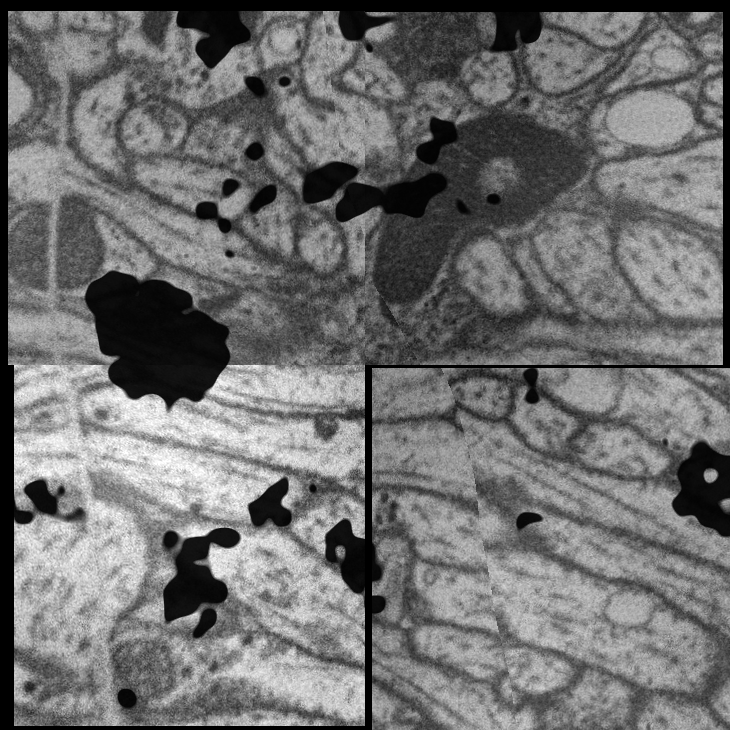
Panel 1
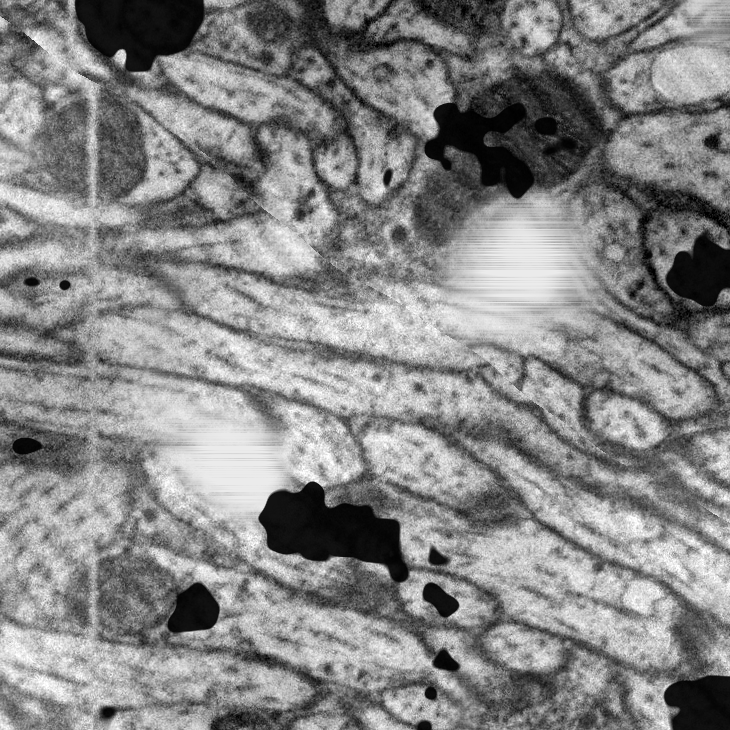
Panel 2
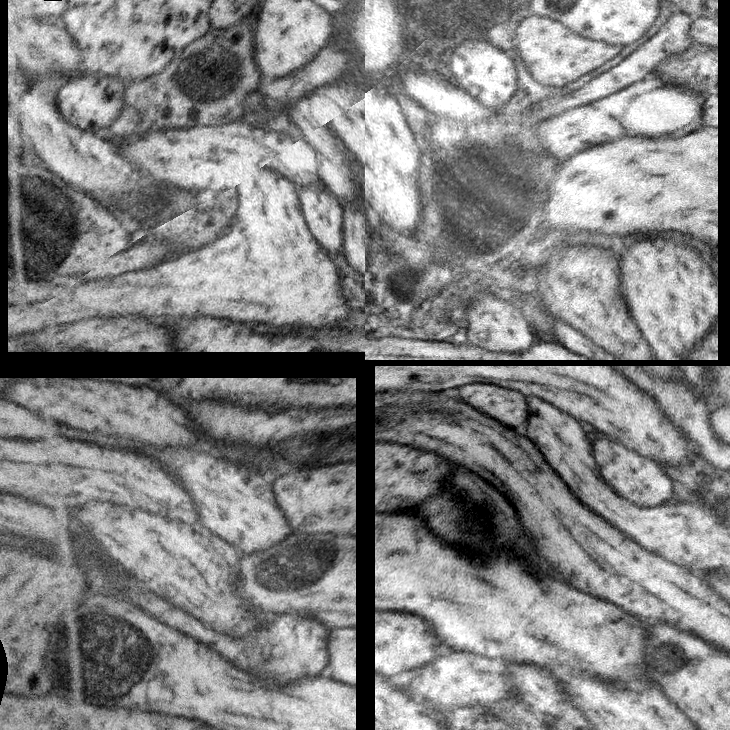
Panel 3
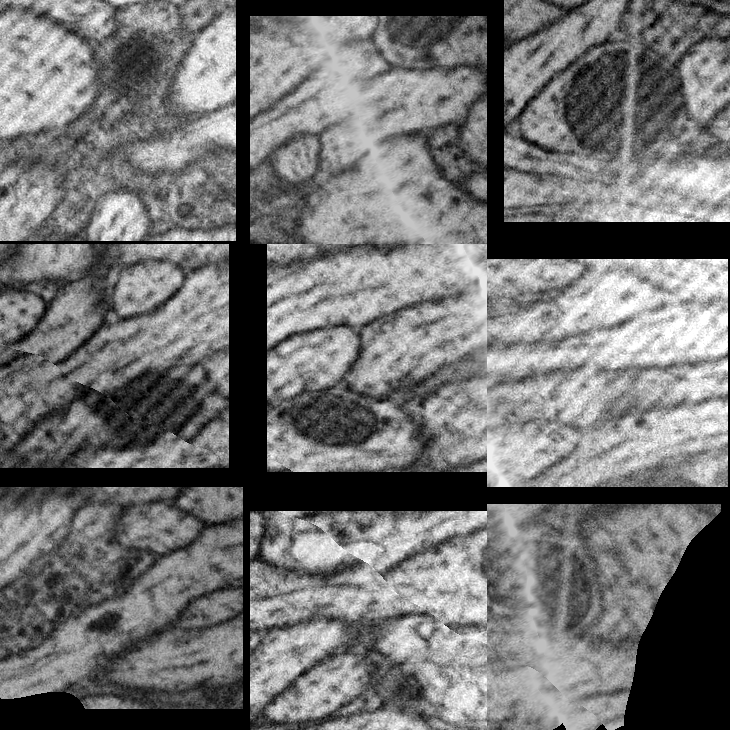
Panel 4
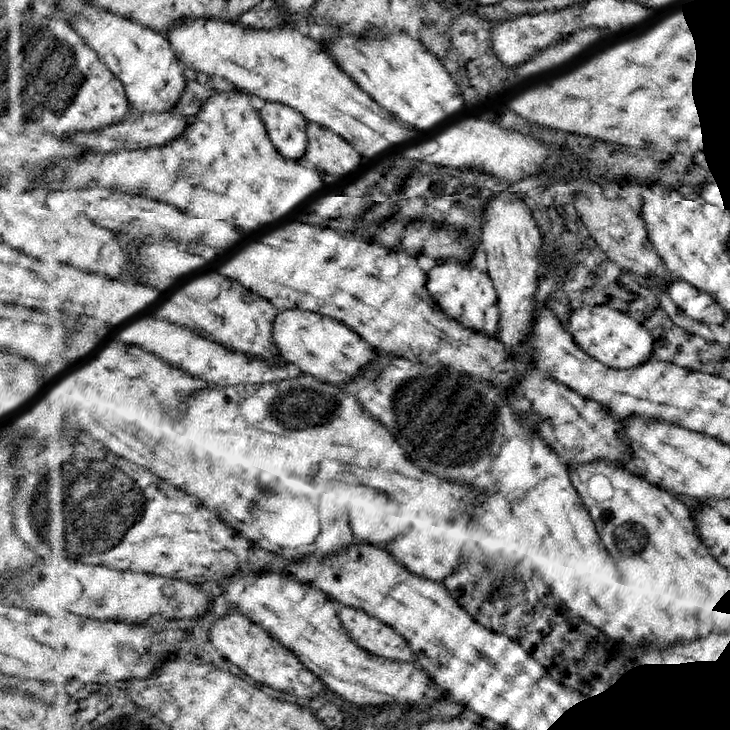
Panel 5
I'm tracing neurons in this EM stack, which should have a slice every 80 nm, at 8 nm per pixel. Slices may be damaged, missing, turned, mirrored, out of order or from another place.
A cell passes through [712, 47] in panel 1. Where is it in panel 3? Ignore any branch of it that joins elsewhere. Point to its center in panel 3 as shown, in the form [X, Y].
[713, 35]

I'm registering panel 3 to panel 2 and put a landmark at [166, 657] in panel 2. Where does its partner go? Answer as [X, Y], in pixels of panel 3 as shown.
[140, 718]

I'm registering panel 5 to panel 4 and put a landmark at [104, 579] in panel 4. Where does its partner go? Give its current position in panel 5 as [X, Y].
[494, 614]

